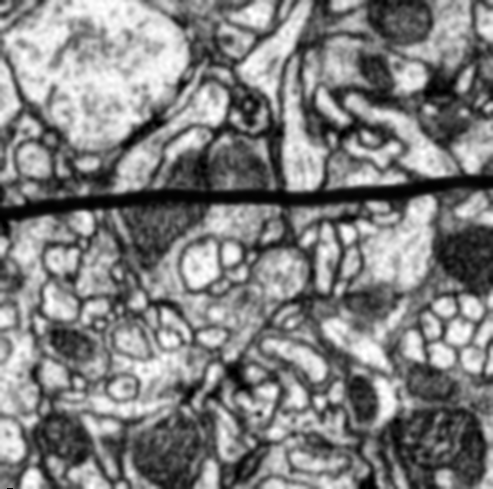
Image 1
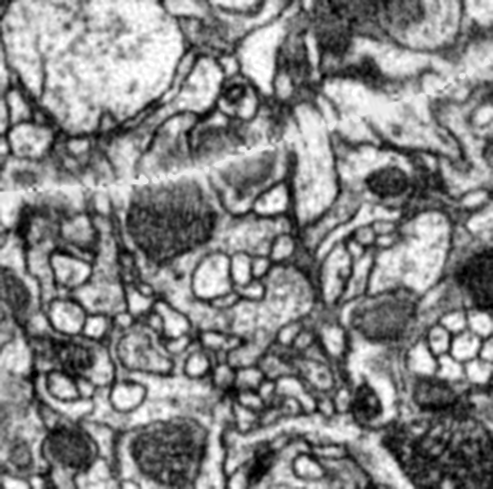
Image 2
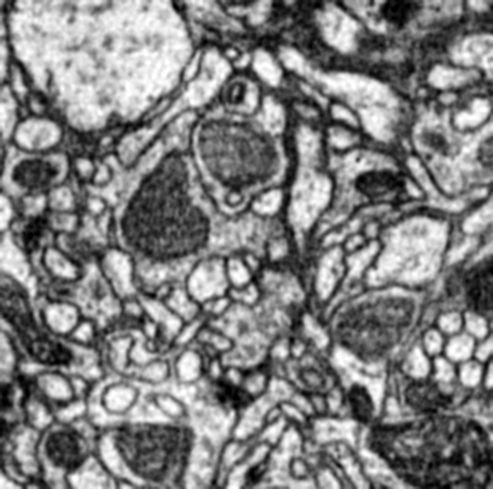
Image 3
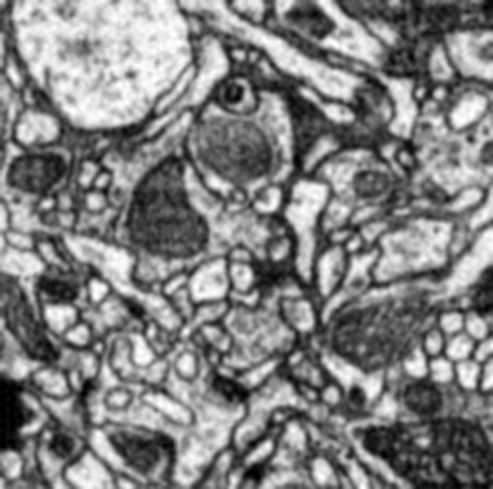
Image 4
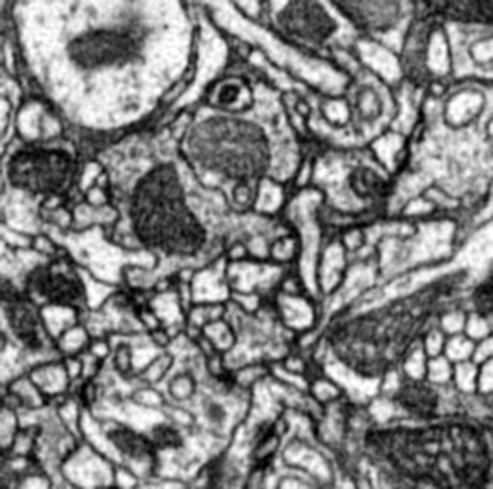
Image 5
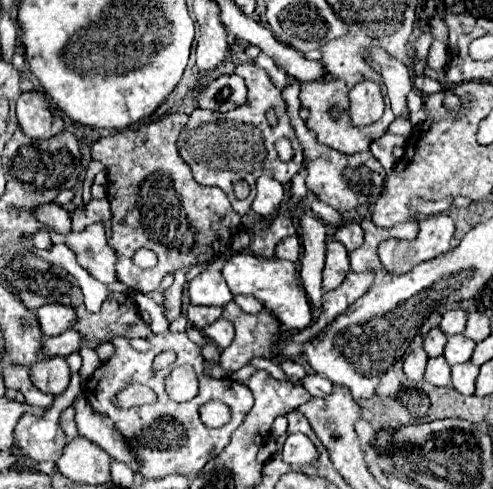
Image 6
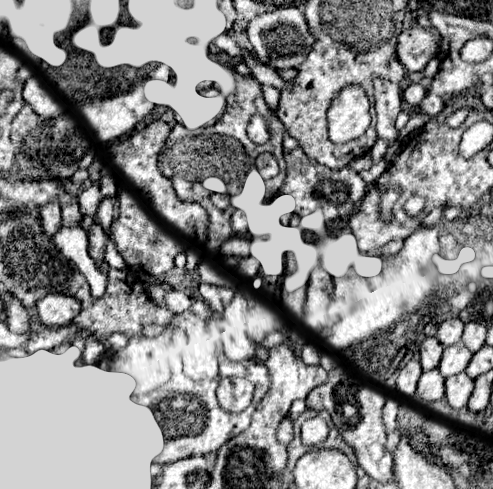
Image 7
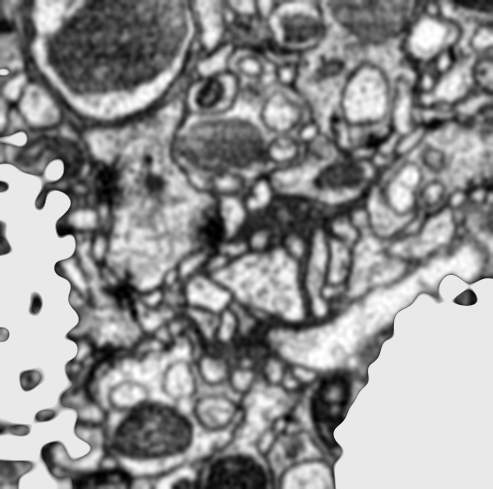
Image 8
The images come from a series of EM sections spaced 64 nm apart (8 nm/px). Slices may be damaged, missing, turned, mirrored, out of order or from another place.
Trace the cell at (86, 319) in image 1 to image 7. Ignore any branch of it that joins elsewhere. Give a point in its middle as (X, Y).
(49, 339)

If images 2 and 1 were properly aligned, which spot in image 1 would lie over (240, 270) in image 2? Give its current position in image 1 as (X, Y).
(232, 257)

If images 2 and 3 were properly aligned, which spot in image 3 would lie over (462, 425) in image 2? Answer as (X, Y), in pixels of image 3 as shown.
(456, 427)

